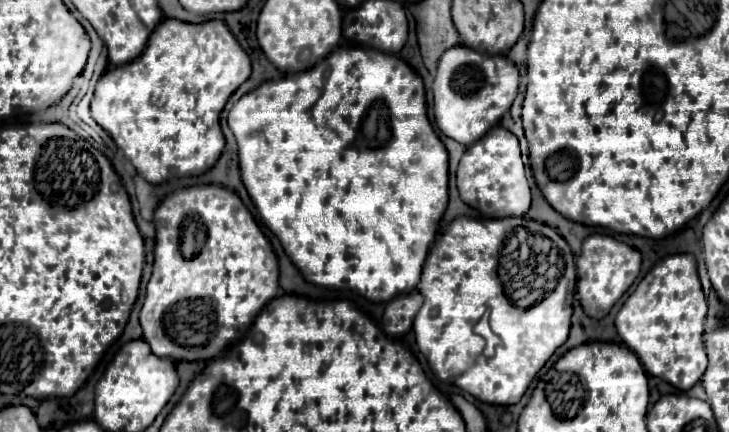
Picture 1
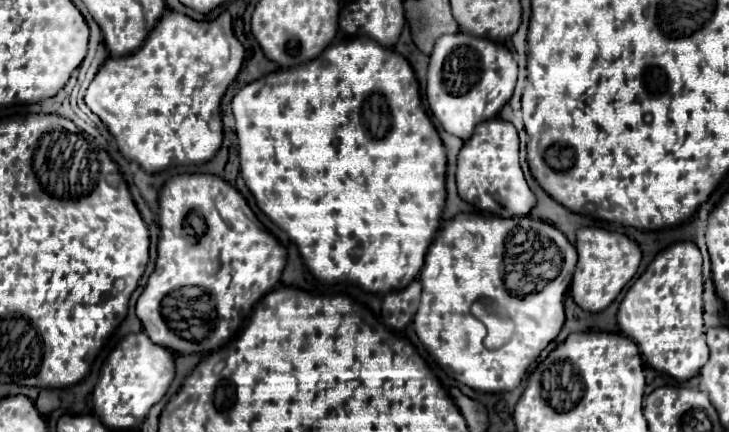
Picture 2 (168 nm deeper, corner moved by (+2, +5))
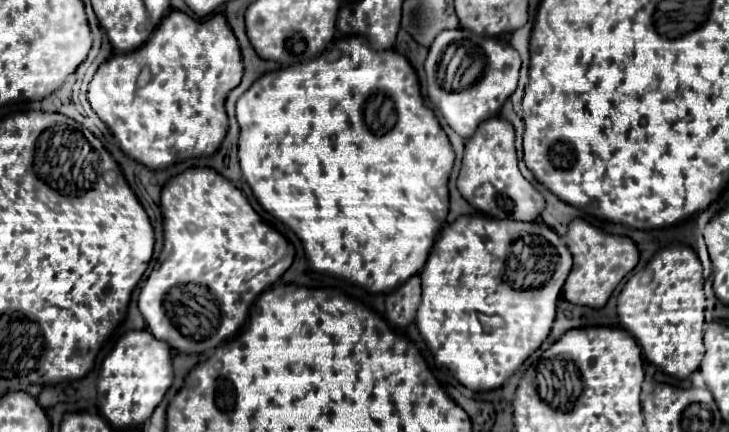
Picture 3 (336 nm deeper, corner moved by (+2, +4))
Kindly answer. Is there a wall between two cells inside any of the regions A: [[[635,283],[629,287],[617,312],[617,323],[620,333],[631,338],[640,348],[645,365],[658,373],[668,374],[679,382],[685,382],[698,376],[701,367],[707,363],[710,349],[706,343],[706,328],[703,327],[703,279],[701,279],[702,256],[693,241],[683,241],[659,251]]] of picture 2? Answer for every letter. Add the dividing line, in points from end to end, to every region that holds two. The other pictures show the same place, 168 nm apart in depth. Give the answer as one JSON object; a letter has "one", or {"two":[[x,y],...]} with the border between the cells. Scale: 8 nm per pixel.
{"A":"one"}

